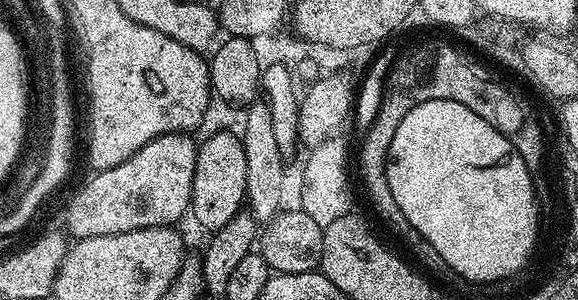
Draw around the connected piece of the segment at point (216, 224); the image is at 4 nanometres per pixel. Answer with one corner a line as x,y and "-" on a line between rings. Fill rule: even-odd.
231,131
217,132
206,135
198,143
197,157
195,158
195,178
191,182
191,202
189,212
197,219
201,228
206,228
206,233
212,234
219,231
235,214
246,207
247,192
247,159
241,136

